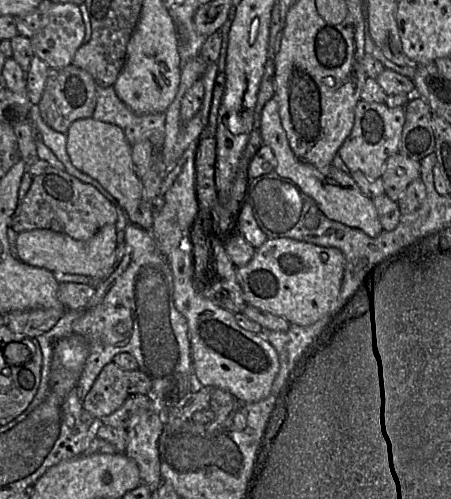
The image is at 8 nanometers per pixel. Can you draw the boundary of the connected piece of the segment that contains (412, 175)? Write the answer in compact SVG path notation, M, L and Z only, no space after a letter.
M397 153L388 158L382 179L385 195L398 202L406 188L420 178L420 163L404 154Z

